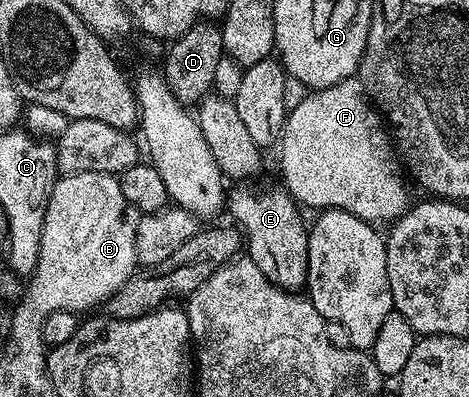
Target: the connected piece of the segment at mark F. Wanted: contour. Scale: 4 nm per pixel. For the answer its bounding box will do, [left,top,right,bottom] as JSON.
[281,77,412,226]

